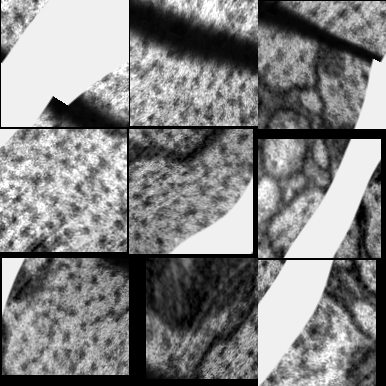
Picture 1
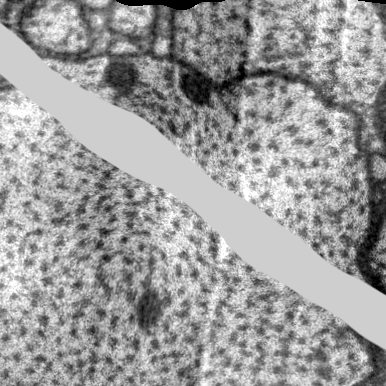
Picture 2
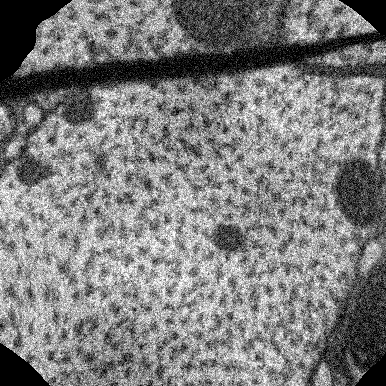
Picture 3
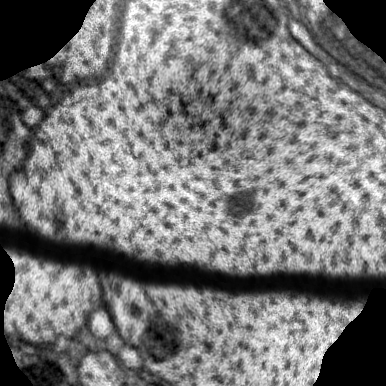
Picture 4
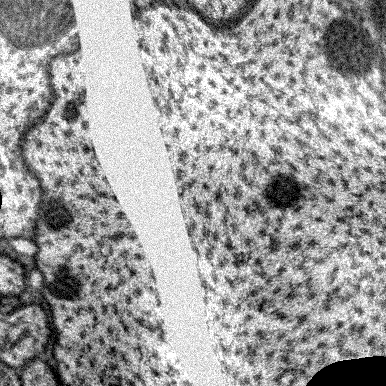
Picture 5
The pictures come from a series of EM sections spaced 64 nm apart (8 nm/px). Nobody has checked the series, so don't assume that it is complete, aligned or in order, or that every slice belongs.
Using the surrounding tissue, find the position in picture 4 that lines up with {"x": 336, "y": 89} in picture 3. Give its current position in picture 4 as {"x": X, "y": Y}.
{"x": 132, "y": 44}

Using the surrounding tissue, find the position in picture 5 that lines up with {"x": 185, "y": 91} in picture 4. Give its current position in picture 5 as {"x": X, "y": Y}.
{"x": 278, "y": 73}

